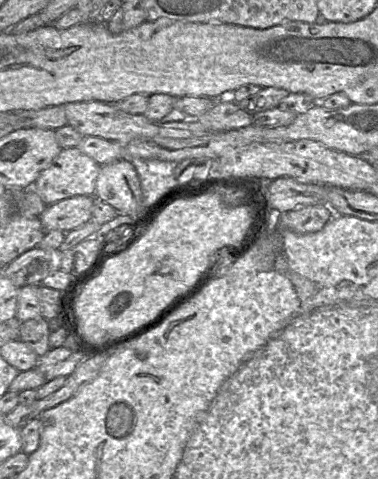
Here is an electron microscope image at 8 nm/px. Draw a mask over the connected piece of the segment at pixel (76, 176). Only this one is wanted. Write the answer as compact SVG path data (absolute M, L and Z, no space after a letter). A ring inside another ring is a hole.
M77 147L62 149L52 163L44 169L30 188L48 206L74 196L94 196L101 165Z

